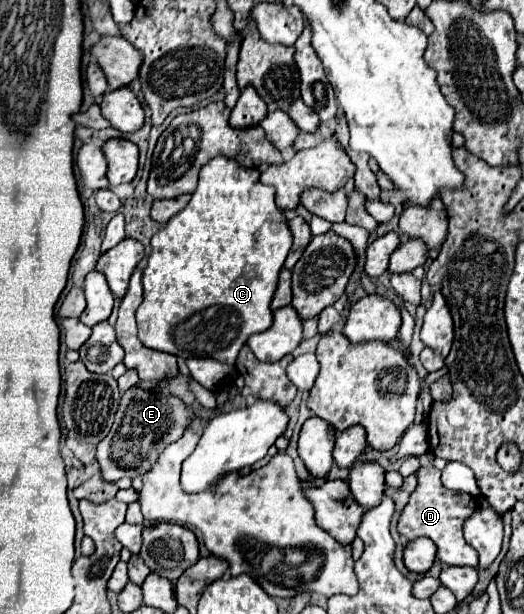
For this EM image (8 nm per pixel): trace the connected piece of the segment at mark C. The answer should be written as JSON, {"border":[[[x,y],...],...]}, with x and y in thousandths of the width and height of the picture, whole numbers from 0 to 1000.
{"border":[[[410,256],[406,262],[399,262],[384,282],[380,282],[380,301],[365,321],[365,327],[357,331],[357,337],[338,347],[303,379],[292,383],[288,389],[288,415],[281,422],[281,435],[273,438],[273,493],[261,503],[261,533],[265,533],[265,555],[284,565],[284,568],[300,568],[300,572],[315,572],[326,578],[342,578],[349,585],[365,581],[403,581],[410,588],[422,588],[437,598],[448,594],[448,585],[460,572],[460,565],[468,562],[468,555],[475,552],[475,546],[483,542],[502,542],[521,529],[521,507],[517,507],[517,487],[525,480],[529,471],[529,458],[532,458],[532,441],[540,438],[540,428],[548,422],[548,412],[555,406],[559,396],[559,379],[544,360],[540,344],[525,334],[525,308],[498,301],[494,298],[494,279],[490,275],[475,275],[456,269],[448,259],[437,256]]]}

